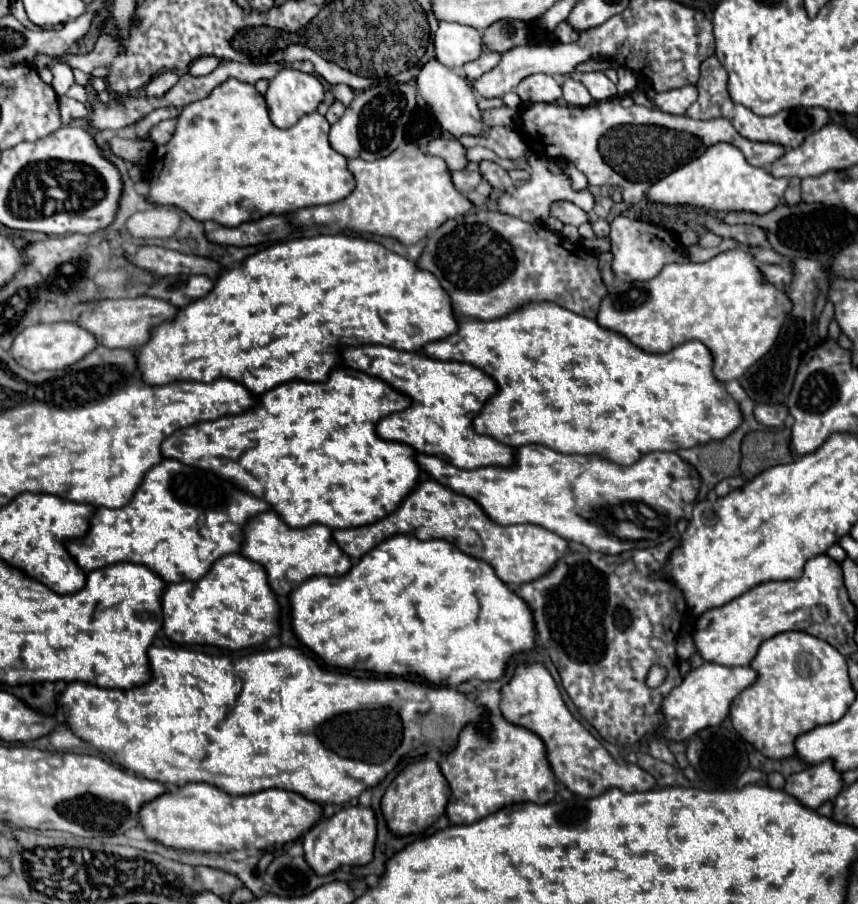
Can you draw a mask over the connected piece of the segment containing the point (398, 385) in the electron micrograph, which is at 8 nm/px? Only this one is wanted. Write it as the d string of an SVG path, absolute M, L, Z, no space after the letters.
M375 344L345 346L339 354L343 366L379 378L411 400L409 408L403 412L393 412L377 422L375 430L379 438L409 444L419 454L441 456L441 460L449 460L449 464L457 464L457 468L509 464L513 448L493 440L491 436L479 436L473 432L473 416L477 416L485 400L497 392L493 378L479 368L461 362L441 362L427 358L421 352L401 352Z

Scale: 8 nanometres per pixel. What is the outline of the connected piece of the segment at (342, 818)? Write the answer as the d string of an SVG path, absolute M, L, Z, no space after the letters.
M355 804L347 806L339 812L335 812L331 818L319 820L305 836L303 836L303 848L305 848L305 860L309 860L309 866L319 874L331 874L343 864L349 866L363 866L373 860L373 846L377 838L377 820L373 808Z

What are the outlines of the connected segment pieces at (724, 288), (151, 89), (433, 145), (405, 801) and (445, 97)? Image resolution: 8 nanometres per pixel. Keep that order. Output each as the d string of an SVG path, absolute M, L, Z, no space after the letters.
M727 250L701 264L689 260L667 264L655 278L647 282L617 284L601 300L597 324L625 336L633 346L651 354L663 354L683 342L699 340L709 348L713 356L713 376L719 382L731 382L741 378L757 360L761 360L771 350L789 310L791 300L783 290L773 288L773 284L761 284L761 272L757 272L757 264L749 252Z
M163 72L157 74L147 86L145 86L145 94L147 96L163 96L169 88L173 88L177 84L179 76L175 72Z
M437 138L427 144L427 154L429 156L439 156L445 160L447 170L463 170L467 166L465 158L465 146L461 146L457 140L447 140L447 138Z
M423 758L419 762L407 764L397 778L389 784L389 788L383 794L381 808L383 816L395 834L421 834L425 828L429 828L443 812L449 800L449 782L439 770L437 760Z
M431 58L427 64L423 64L423 68L417 74L417 92L421 94L423 102L431 108L443 130L451 132L453 136L485 134L485 128L481 128L481 110L477 108L473 88L457 70L451 70L439 60Z

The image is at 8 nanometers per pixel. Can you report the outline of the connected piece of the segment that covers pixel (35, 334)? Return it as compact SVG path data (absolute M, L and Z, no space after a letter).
M53 322L53 324L35 324L25 328L13 342L11 354L17 360L19 366L31 370L31 372L41 372L41 370L61 370L83 356L87 356L93 348L97 346L97 340L91 332L83 330L75 322Z

